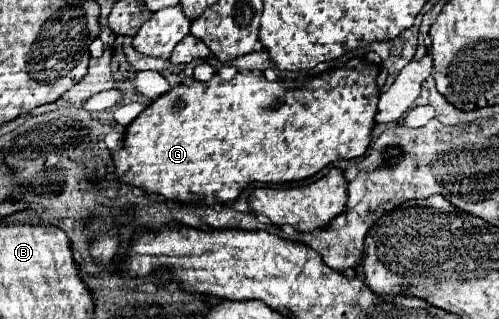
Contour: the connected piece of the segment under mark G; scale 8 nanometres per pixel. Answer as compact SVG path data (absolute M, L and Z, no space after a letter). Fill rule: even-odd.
M353 58L337 70L307 80L301 88L285 86L281 80L269 82L255 72L237 72L231 82L223 82L219 74L215 74L209 82L193 80L191 84L179 84L153 100L127 126L123 150L113 154L115 174L127 184L143 188L147 194L201 204L231 202L251 182L283 184L309 178L329 162L359 158L367 152L381 94L377 76L377 64L365 58Z

